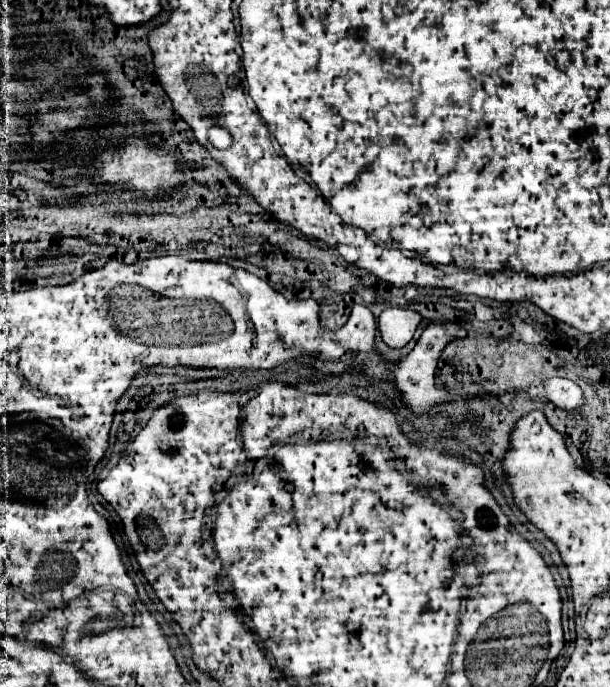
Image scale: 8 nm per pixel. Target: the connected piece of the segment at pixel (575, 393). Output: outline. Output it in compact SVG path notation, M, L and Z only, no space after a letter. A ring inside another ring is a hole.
M551 377L551 379L545 379L545 381L555 381L555 391L547 389L547 399L555 407L565 409L565 411L573 411L583 405L585 401L583 391L571 379Z

